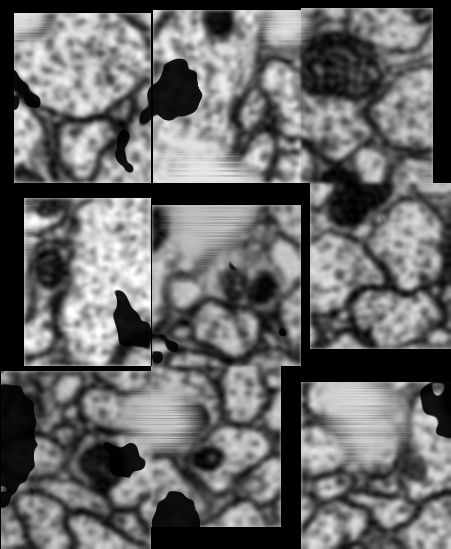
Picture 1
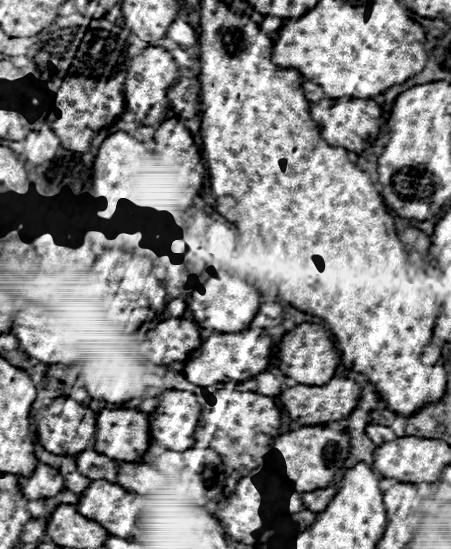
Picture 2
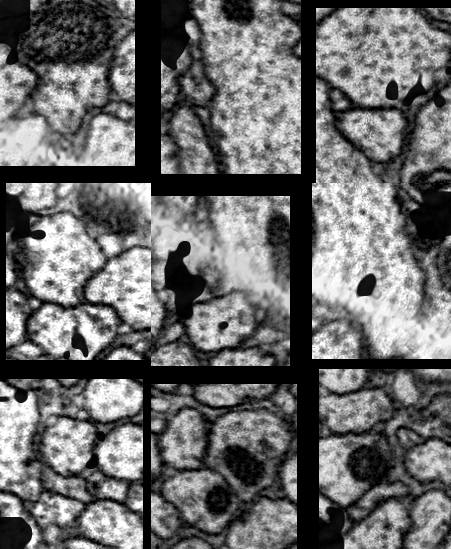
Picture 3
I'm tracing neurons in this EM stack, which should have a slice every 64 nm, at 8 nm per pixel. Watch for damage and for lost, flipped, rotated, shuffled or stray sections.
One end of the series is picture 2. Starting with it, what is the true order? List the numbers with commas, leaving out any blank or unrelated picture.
2, 3, 1

